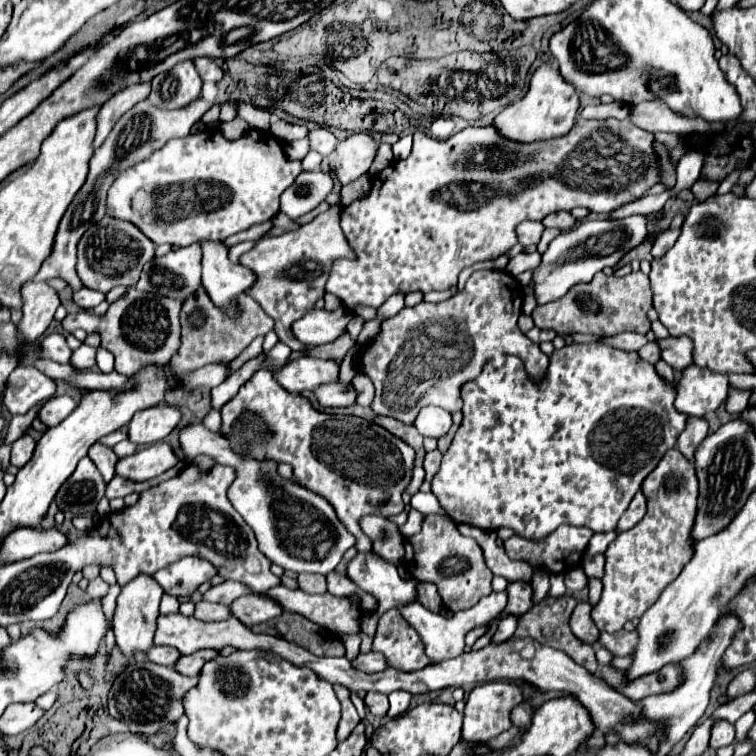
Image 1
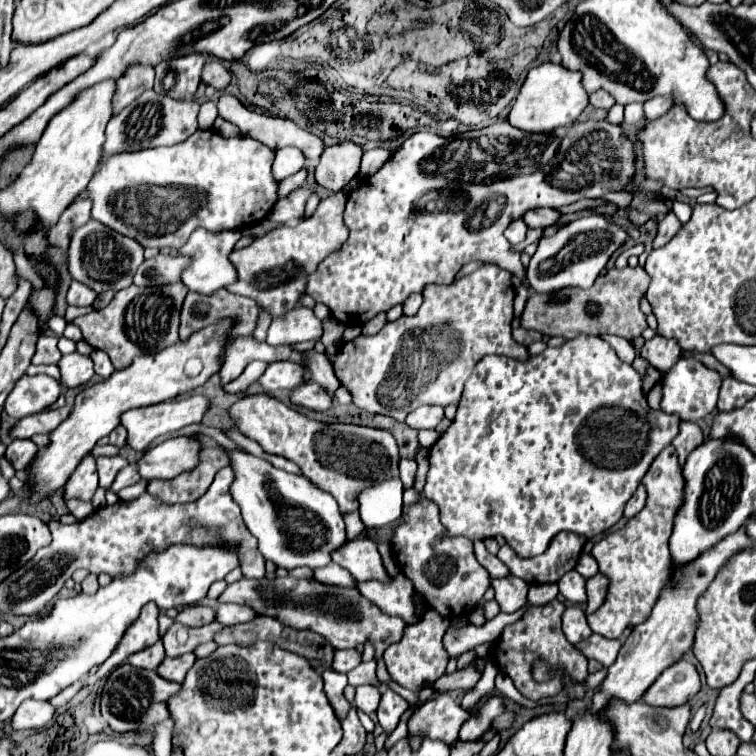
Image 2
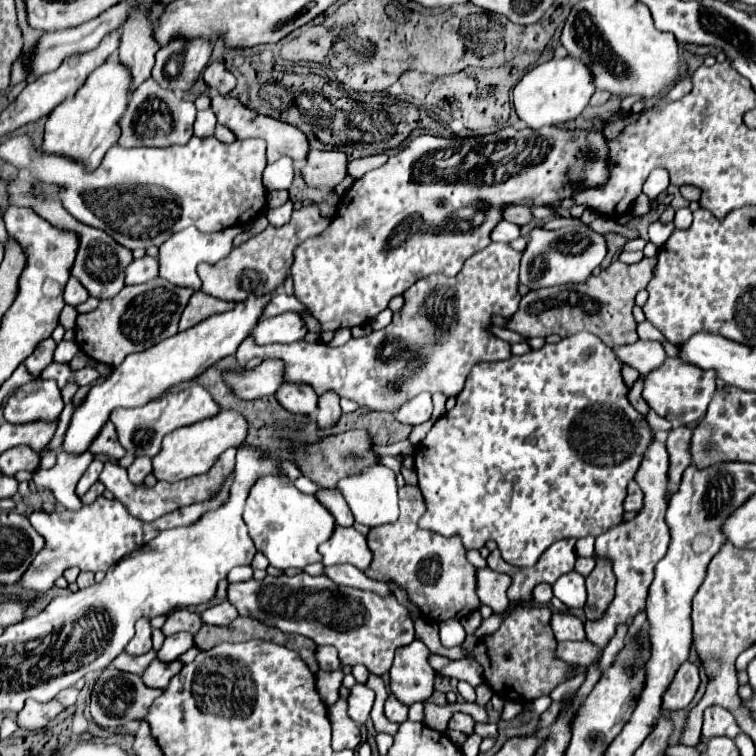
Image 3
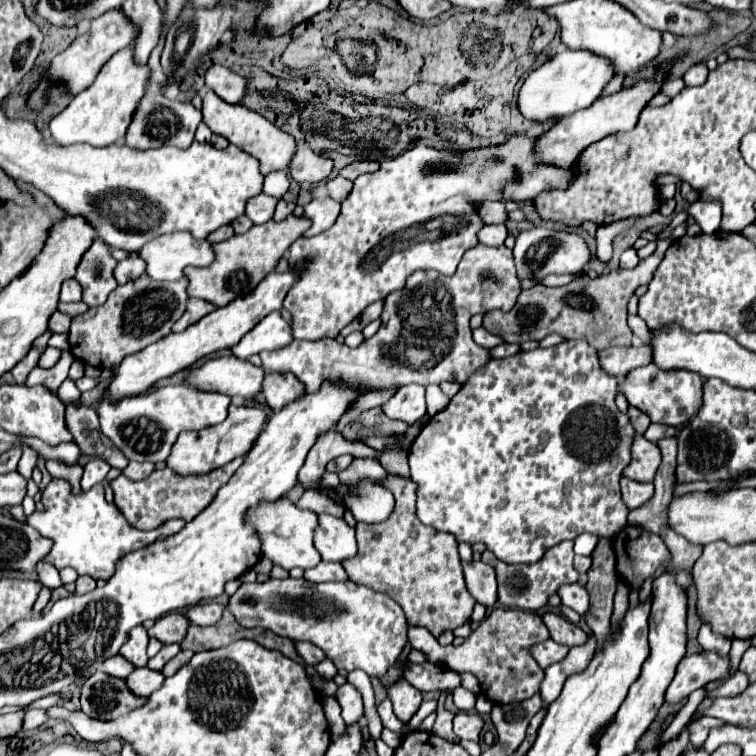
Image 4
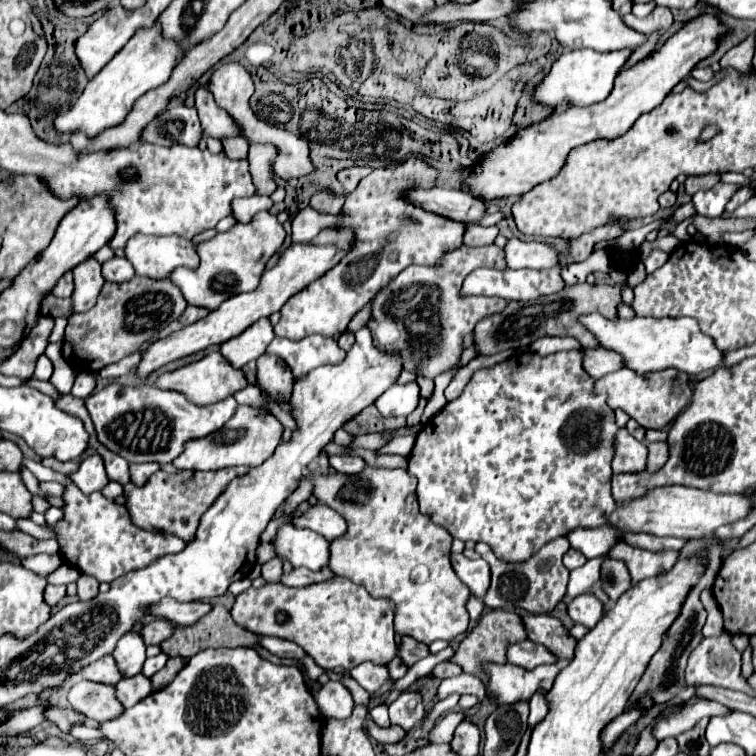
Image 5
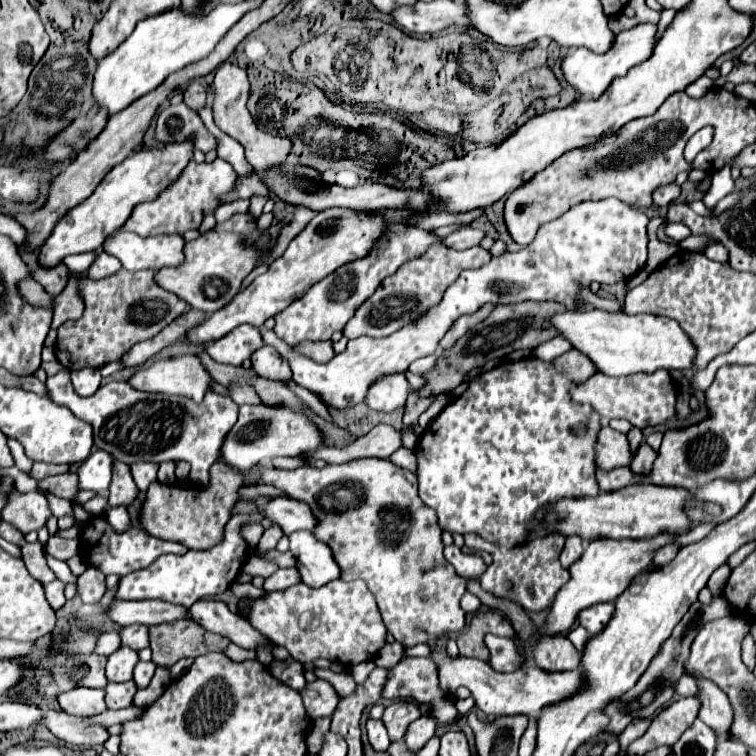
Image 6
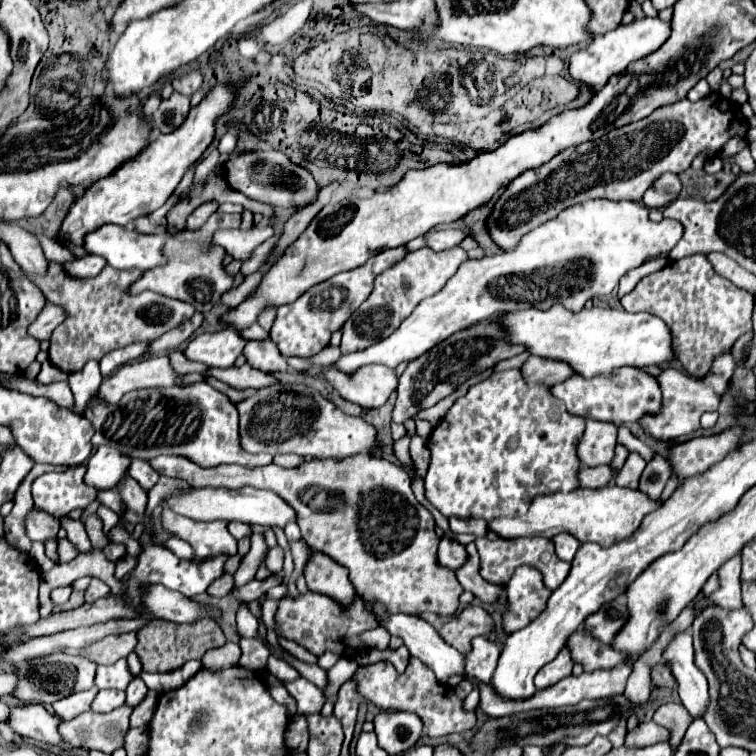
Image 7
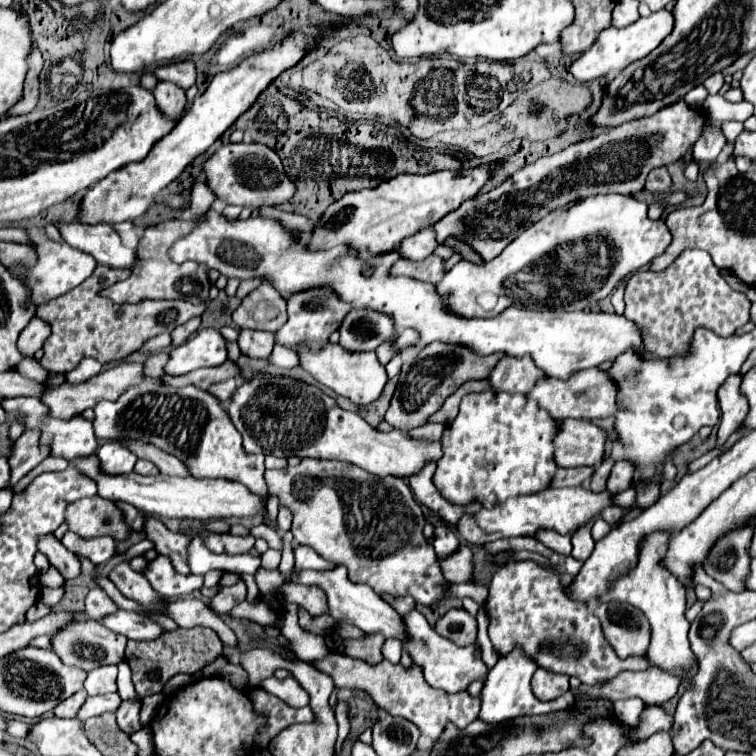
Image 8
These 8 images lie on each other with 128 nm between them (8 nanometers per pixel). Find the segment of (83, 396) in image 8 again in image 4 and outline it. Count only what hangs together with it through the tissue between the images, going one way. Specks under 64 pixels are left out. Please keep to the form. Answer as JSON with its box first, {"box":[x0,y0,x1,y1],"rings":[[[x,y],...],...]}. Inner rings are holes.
{"box":[186,356,264,400],"rings":[[[236,356],[210,358],[186,376],[186,384],[202,392],[220,392],[236,400],[248,400],[260,392],[264,370]]]}

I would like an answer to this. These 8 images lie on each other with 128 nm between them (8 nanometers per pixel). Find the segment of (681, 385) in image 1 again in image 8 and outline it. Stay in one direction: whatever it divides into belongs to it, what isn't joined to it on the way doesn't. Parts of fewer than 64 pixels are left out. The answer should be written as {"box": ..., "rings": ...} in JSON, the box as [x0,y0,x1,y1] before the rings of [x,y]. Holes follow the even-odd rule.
{"box":[526,368,616,420],"rings":[[[588,368],[584,372],[574,372],[566,380],[552,380],[540,378],[534,388],[526,394],[528,400],[534,400],[542,410],[546,410],[554,420],[564,418],[582,418],[582,420],[596,420],[608,418],[616,414],[616,384],[612,378],[598,368]]]}

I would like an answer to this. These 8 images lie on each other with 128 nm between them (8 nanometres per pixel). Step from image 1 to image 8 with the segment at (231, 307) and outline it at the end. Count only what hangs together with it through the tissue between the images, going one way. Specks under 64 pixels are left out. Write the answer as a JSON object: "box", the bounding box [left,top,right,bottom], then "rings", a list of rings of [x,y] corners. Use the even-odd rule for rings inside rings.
{"box":[54,222,136,268],"rings":[[[54,222],[62,240],[72,248],[90,254],[98,264],[110,268],[132,268],[136,250],[126,248],[110,224],[84,224],[84,222]]]}

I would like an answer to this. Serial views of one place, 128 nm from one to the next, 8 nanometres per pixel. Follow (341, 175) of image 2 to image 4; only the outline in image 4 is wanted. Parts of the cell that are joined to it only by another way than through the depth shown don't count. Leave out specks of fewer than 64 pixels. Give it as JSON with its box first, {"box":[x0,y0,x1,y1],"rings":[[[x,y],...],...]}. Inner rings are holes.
{"box":[288,148,332,184],"rings":[[[298,148],[288,166],[290,178],[300,184],[316,184],[330,176],[332,160],[314,154],[310,148]]]}

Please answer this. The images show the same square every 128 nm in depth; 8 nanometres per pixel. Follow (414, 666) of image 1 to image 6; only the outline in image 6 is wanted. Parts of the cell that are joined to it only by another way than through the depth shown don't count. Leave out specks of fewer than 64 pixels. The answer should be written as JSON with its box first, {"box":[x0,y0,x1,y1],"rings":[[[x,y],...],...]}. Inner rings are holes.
{"box":[382,700,422,742],"rings":[[[396,700],[390,706],[386,706],[386,710],[382,714],[382,724],[388,730],[390,742],[404,740],[404,734],[406,734],[408,726],[420,716],[422,714],[420,714],[418,704],[412,704],[410,700]]]}

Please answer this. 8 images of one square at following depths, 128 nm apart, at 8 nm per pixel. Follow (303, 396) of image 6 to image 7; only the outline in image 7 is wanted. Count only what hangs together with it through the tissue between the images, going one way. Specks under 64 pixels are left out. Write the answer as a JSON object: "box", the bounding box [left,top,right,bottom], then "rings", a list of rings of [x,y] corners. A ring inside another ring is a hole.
{"box":[204,364,276,388],"rings":[[[250,364],[244,366],[230,366],[230,368],[208,368],[208,372],[204,372],[204,378],[216,378],[220,382],[226,382],[232,388],[262,388],[268,384],[274,384],[276,380],[256,368],[252,368]]]}

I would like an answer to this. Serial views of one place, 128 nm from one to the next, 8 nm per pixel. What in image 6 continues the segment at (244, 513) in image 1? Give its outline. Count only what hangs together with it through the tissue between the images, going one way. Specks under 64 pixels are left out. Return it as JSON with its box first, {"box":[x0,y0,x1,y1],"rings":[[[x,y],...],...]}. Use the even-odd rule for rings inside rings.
{"box":[290,530,340,588],"rings":[[[296,530],[290,534],[290,552],[298,562],[302,582],[310,588],[326,586],[340,578],[340,568],[332,558],[326,544],[316,540],[308,530]]]}

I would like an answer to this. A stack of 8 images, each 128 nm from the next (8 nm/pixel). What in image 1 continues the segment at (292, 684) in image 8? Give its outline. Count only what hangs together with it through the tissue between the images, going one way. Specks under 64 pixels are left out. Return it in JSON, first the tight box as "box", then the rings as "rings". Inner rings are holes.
{"box":[364,692,388,718],"rings":[[[368,692],[364,696],[364,704],[368,706],[368,710],[378,716],[378,718],[384,718],[386,712],[388,712],[388,696],[386,694],[380,694],[380,692]]]}

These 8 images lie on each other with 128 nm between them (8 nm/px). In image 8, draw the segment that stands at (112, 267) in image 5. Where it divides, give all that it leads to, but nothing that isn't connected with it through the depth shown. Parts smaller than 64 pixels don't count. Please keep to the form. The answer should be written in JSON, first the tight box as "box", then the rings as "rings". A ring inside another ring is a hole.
{"box":[8,228,96,308],"rings":[[[26,228],[26,234],[38,256],[36,264],[34,266],[24,266],[24,264],[8,266],[8,272],[28,288],[28,298],[24,302],[26,308],[28,306],[40,308],[40,306],[48,304],[52,298],[58,298],[58,296],[66,294],[68,290],[76,288],[78,284],[82,284],[94,272],[96,260],[92,260],[92,256],[68,246],[66,242],[50,240],[42,228]]]}

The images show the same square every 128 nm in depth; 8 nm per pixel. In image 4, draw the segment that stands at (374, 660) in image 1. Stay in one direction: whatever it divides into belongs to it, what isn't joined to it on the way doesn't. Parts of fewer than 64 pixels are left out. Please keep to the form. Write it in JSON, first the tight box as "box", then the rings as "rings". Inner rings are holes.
{"box":[294,642,324,666],"rings":[[[294,642],[294,648],[298,652],[298,656],[310,664],[310,666],[316,666],[318,662],[324,660],[324,652],[320,652],[314,644],[308,644],[308,642]]]}

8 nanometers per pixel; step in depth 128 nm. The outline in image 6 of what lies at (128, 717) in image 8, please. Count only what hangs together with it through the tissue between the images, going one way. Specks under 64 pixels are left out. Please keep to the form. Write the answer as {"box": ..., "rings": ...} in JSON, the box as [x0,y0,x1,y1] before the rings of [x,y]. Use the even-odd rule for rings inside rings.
{"box":[134,662,156,690],"rings":[[[138,662],[136,664],[136,668],[134,668],[134,682],[136,682],[136,688],[138,690],[142,690],[142,688],[146,688],[148,686],[148,682],[152,680],[152,676],[154,676],[154,670],[156,670],[156,666],[152,664],[152,662]]]}

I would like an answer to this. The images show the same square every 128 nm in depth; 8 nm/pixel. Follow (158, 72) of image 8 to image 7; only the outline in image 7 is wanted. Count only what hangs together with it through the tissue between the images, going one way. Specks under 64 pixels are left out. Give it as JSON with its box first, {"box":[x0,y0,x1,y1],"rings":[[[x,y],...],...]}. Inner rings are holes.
{"box":[170,70,202,96],"rings":[[[192,70],[192,72],[188,72],[188,74],[174,76],[174,78],[170,80],[170,84],[172,84],[172,88],[178,90],[180,94],[192,96],[192,94],[200,88],[200,84],[202,84],[202,76],[200,76],[198,70]]]}

